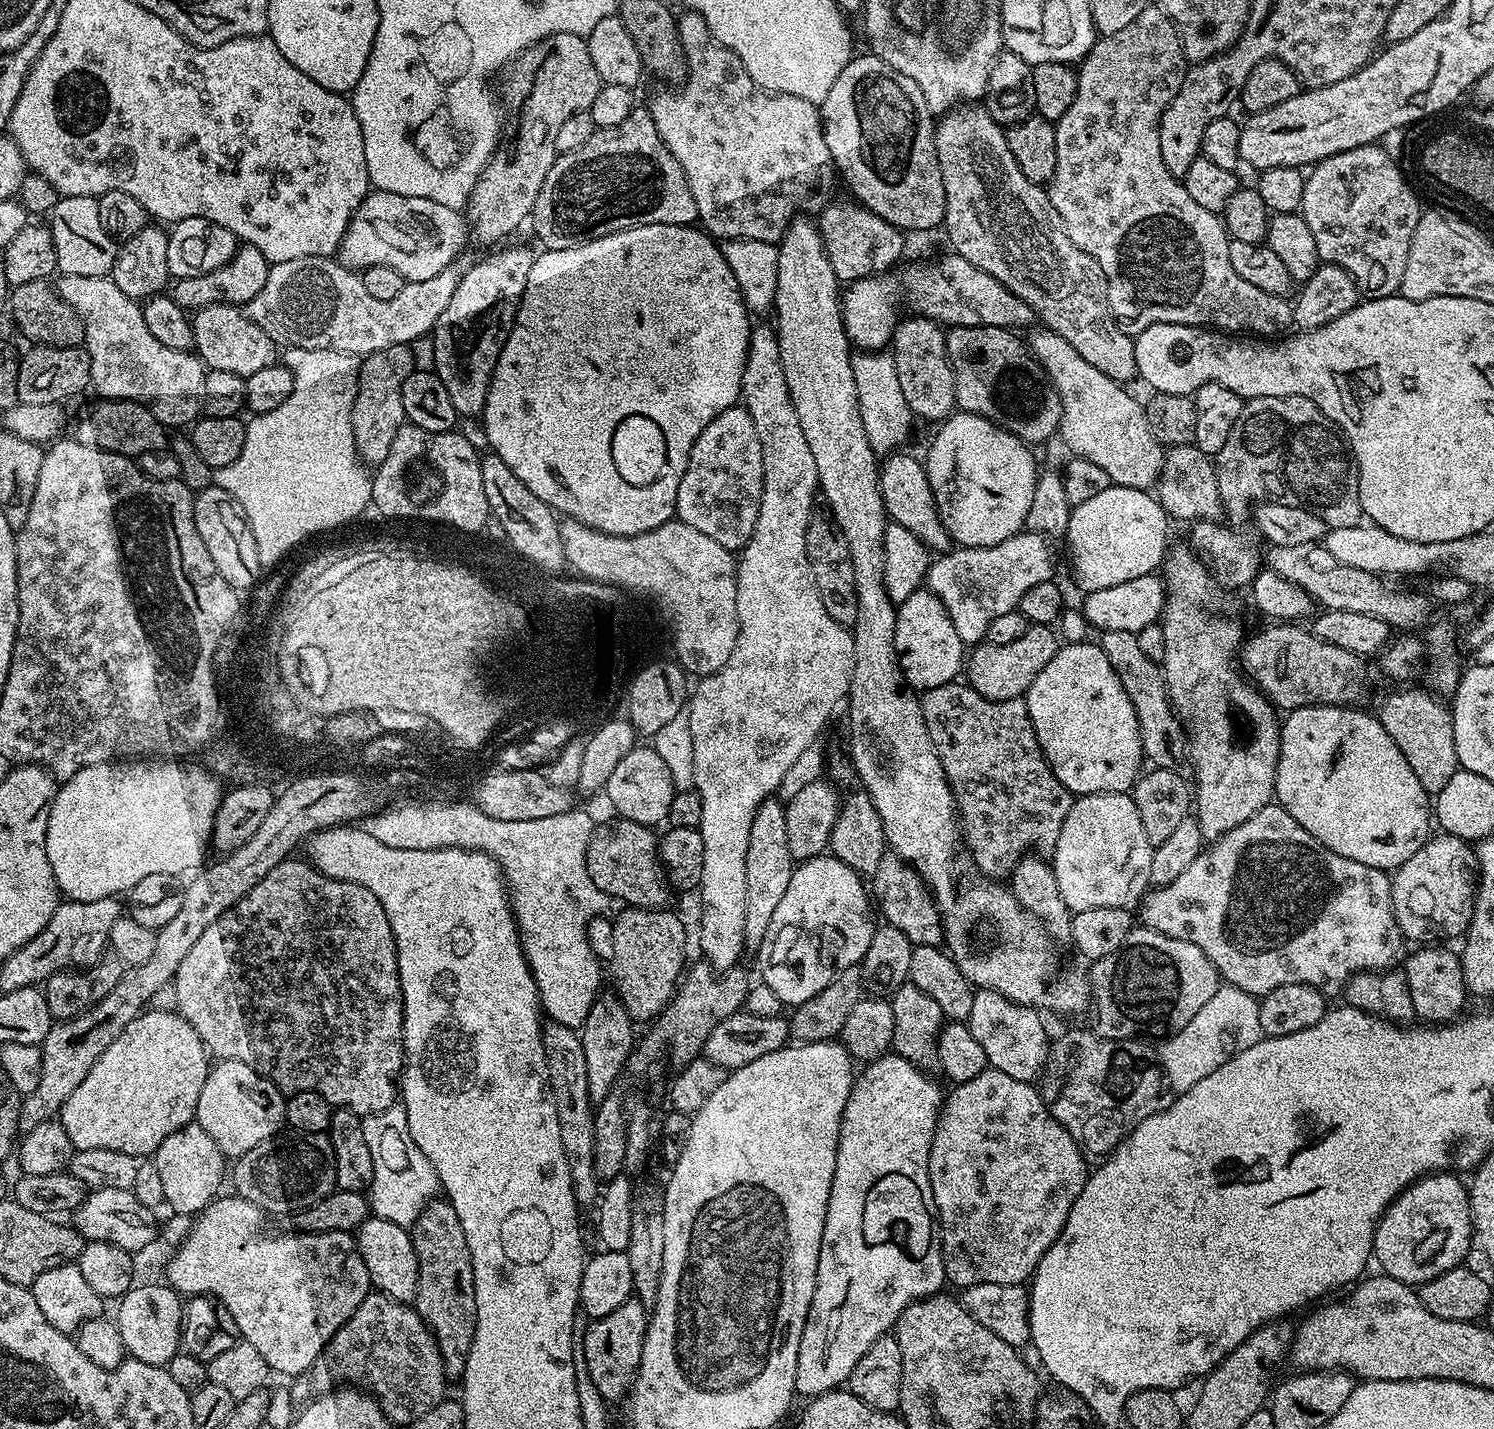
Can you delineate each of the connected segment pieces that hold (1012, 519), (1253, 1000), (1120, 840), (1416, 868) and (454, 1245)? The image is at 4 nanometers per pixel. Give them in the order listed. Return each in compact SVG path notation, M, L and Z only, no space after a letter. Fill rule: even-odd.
M959 410L953 411L937 428L940 429L928 448L926 467L930 478L930 490L934 490L936 509L949 536L962 548L998 546L998 542L1006 542L1006 538L1015 536L1024 528L1030 502L1034 502L1038 467L1031 457L1029 445L1005 428L999 428L994 422L978 414Z
M1222 986L1216 991L1214 998L1210 998L1210 1002L1206 1002L1206 1006L1202 1006L1202 1010L1182 1026L1182 1030L1173 1032L1158 1048L1167 1087L1176 1094L1190 1090L1190 1086L1214 1074L1214 1070L1230 1062L1230 1058L1242 1054L1242 1050L1250 1050L1250 1046L1264 1036L1262 1022L1258 1018L1259 1009L1259 999L1249 992L1231 986Z
M1102 792L1077 797L1052 853L1055 878L1068 908L1081 912L1101 906L1128 908L1135 905L1151 883L1153 847L1131 795Z
M1439 833L1429 837L1417 854L1395 869L1391 877L1396 924L1407 941L1434 942L1438 937L1461 937L1468 929L1475 904L1475 851L1465 840Z
M434 1198L422 1209L410 1229L414 1254L418 1254L418 1290L414 1307L428 1323L442 1354L445 1377L463 1377L466 1358L476 1333L476 1295L474 1294L474 1266L470 1246L466 1246L466 1230L454 1214L454 1206L446 1198Z

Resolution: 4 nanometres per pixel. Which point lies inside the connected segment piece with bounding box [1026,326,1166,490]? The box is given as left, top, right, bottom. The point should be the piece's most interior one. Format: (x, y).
(1101, 421)

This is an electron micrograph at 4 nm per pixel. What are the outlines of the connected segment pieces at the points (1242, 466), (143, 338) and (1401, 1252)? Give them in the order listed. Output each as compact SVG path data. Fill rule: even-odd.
M1271 396L1244 401L1242 414L1226 438L1226 446L1214 457L1218 494L1221 505L1232 512L1244 512L1253 507L1254 502L1279 502L1299 504L1309 508L1318 518L1322 518L1329 529L1354 527L1361 523L1360 499L1358 498L1358 478L1356 465L1350 455L1347 440L1335 424L1314 402L1301 396Z
M60 276L55 281L56 293L72 307L84 327L84 343L88 356L91 358L91 387L96 388L97 397L106 400L133 400L145 404L158 418L158 422L172 430L180 430L191 425L201 415L204 395L204 378L206 365L199 356L191 351L179 352L170 350L170 346L162 346L150 330L146 330L146 322L140 313L141 305L137 301L126 298L118 286L108 276L94 278L78 278L77 276Z
M1433 1172L1426 1176L1421 1176L1420 1179L1413 1182L1409 1188L1404 1189L1384 1212L1384 1216L1376 1223L1376 1233L1374 1234L1374 1242L1372 1243L1372 1255L1375 1263L1380 1263L1379 1271L1383 1275L1394 1278L1403 1284L1411 1284L1419 1286L1425 1284L1427 1280L1438 1278L1438 1274L1446 1274L1446 1270L1454 1270L1461 1267L1465 1263L1464 1260L1468 1256L1468 1251L1473 1251L1474 1248L1474 1233L1472 1230L1472 1219L1470 1218L1470 1202L1468 1201L1468 1186L1467 1183L1459 1175L1450 1172Z

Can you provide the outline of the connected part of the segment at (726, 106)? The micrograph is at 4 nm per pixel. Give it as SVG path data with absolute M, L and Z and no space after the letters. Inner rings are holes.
M688 10L683 14L685 16L681 15L679 17L678 27L680 29L680 45L684 51L684 61L688 64L686 86L681 87L679 90L664 90L668 92L653 98L652 104L650 103L650 111L654 118L654 126L658 126L658 134L666 146L666 150L670 150L670 154L674 154L674 158L678 158L678 166L682 166L682 170L686 174L686 182L690 182L690 194L694 194L694 206L698 206L698 220L703 231L720 242L757 239L758 242L775 245L782 239L785 230L799 213L796 211L799 208L806 207L811 202L812 191L815 188L817 188L815 205L817 209L825 208L826 205L833 203L832 176L834 177L834 165L830 154L830 146L826 146L821 109L817 105L806 102L806 98L794 98L790 94L782 94L781 92L765 92L763 88L753 82L750 74L742 66L740 59L729 48L712 39L712 31L709 30L706 22L698 13Z

